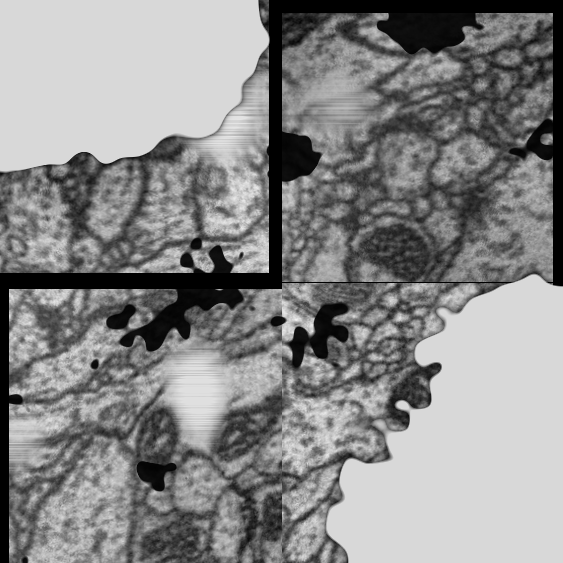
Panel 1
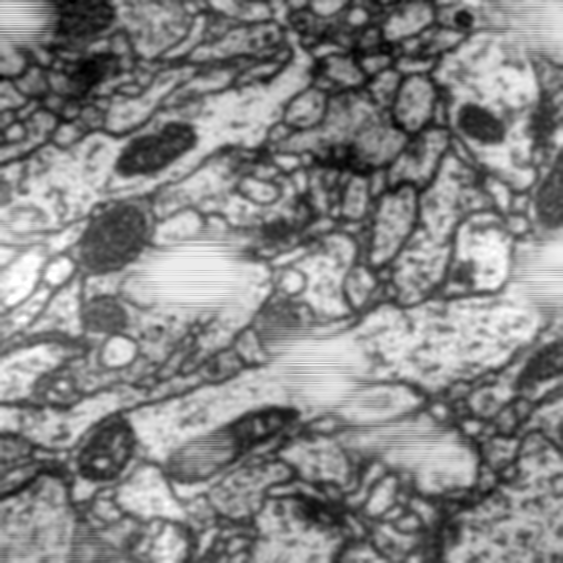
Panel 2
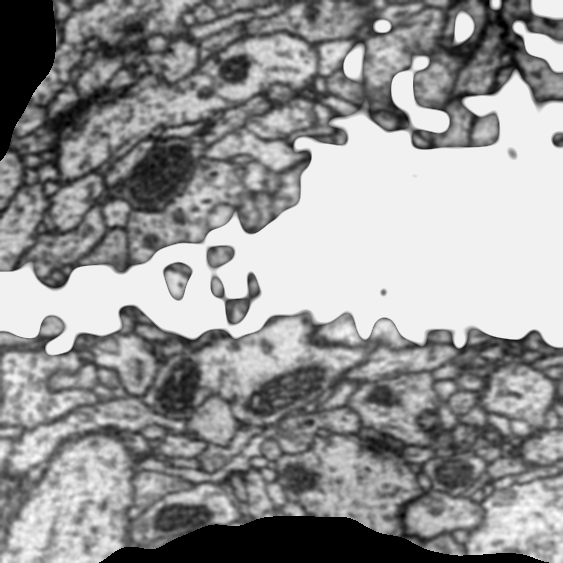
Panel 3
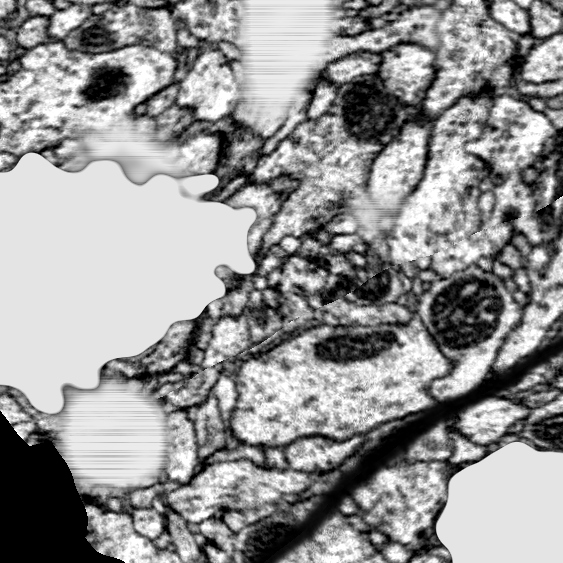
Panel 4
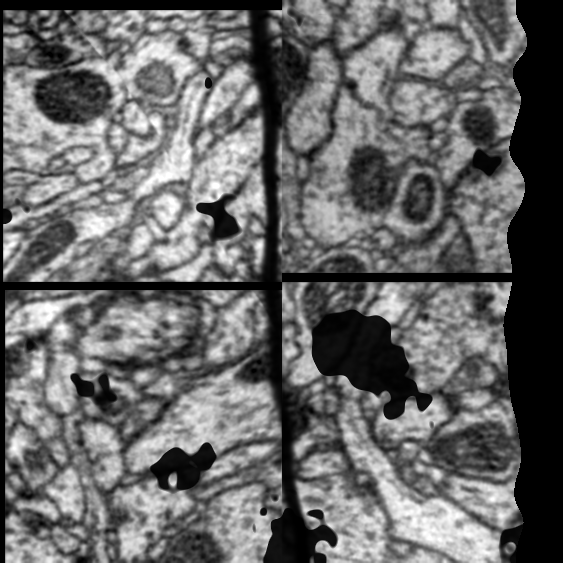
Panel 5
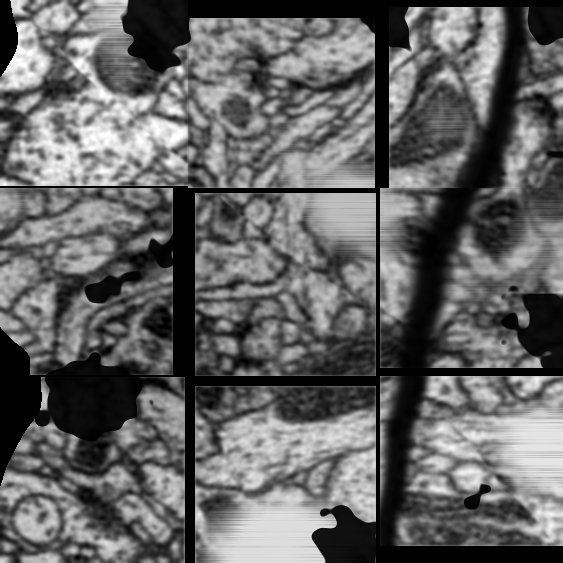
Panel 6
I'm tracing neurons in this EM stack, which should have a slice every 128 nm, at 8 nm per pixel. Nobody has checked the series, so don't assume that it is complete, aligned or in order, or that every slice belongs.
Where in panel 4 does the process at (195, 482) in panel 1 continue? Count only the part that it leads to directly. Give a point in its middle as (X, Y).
(180, 457)

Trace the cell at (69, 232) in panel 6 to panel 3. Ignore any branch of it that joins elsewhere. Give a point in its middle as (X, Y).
(182, 58)

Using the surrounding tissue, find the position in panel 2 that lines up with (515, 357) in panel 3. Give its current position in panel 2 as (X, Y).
(458, 412)

